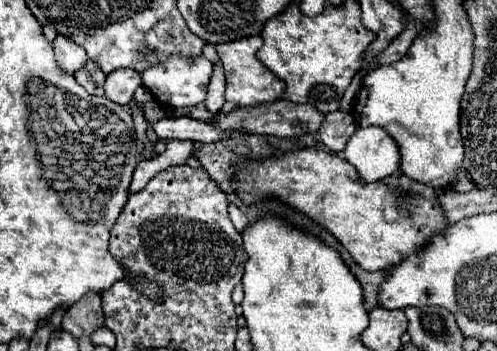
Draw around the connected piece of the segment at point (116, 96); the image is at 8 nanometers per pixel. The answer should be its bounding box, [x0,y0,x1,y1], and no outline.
[104,68,142,106]

